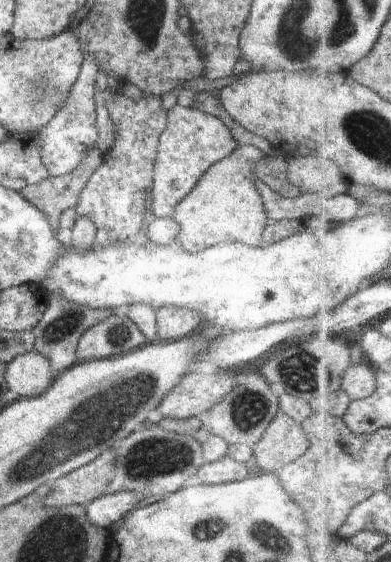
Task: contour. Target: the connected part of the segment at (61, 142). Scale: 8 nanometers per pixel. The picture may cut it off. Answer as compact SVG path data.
M94 56L84 57L82 75L74 82L66 105L58 110L48 125L37 133L38 140L33 147L40 152L42 165L49 173L49 177L70 173L79 161L88 155L88 150L96 145L98 132L95 125L97 114L95 113L94 87L97 85L95 77L98 69L101 69L101 65L94 59Z

